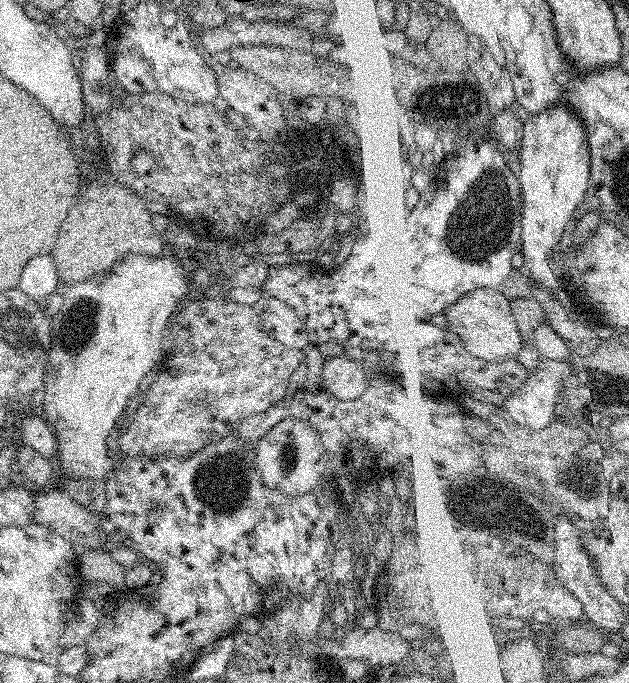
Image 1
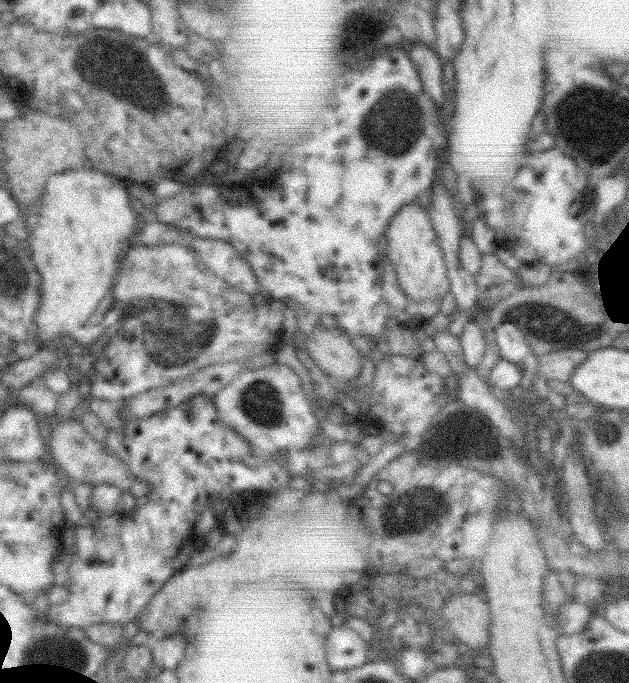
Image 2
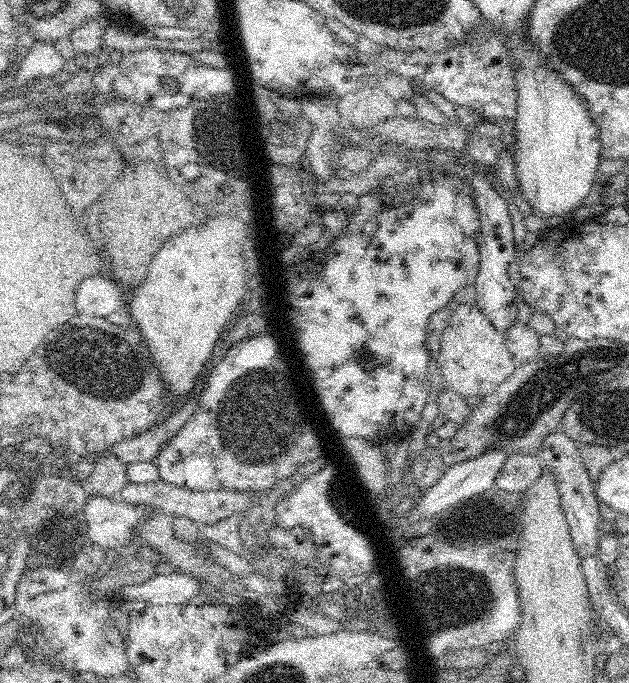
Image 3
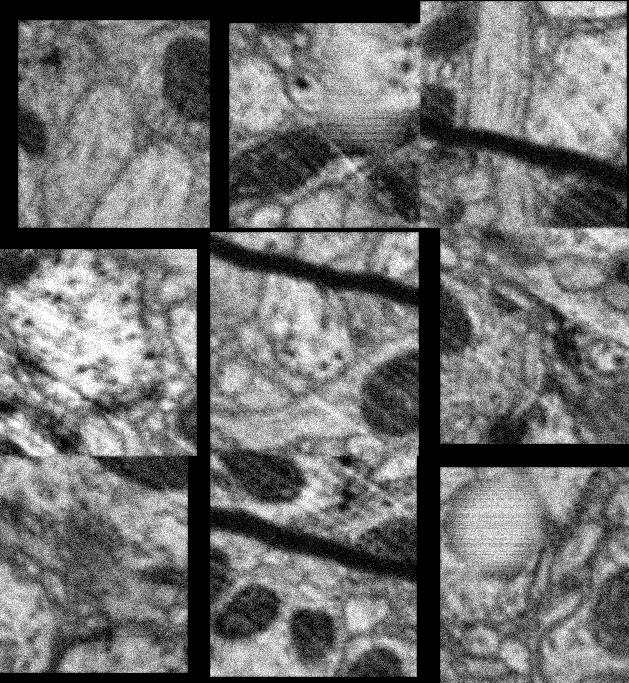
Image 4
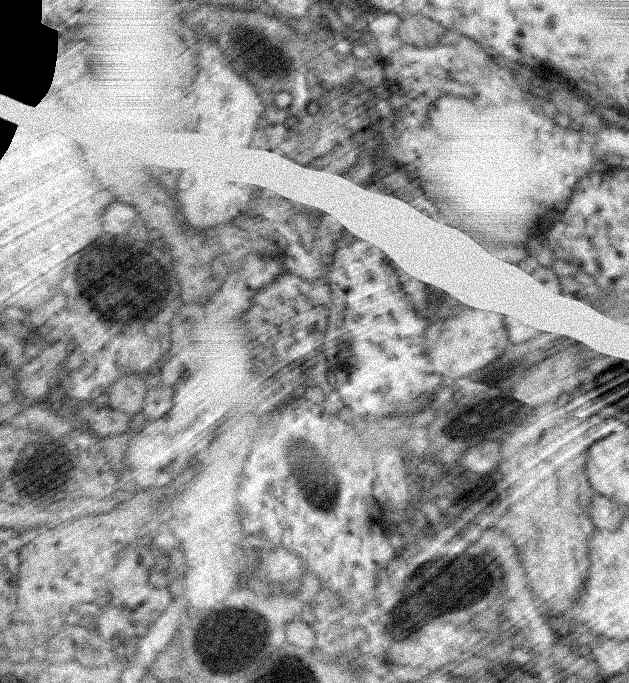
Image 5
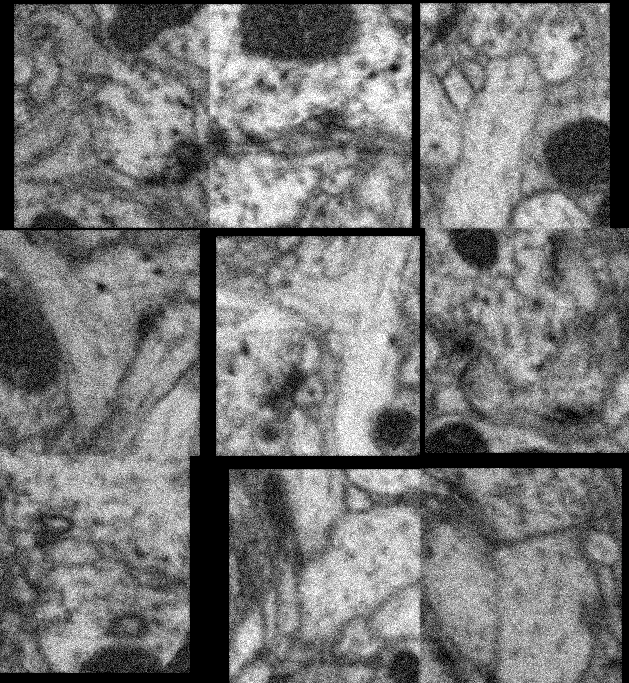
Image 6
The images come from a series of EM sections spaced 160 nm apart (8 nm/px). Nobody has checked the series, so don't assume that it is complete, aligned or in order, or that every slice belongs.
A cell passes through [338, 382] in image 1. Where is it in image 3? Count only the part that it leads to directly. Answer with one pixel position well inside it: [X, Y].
[364, 462]

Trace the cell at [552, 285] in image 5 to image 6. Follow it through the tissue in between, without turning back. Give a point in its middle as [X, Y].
[459, 90]

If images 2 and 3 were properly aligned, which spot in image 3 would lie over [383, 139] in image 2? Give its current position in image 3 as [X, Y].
[444, 236]

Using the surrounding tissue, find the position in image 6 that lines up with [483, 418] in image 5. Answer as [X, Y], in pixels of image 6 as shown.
[436, 170]

